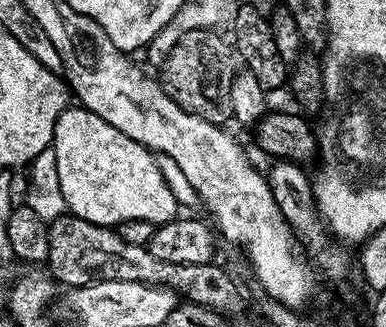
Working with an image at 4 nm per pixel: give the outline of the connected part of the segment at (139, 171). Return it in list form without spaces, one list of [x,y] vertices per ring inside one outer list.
[[[77,104],[66,108],[55,124],[52,148],[55,152],[55,164],[59,168],[59,188],[63,188],[63,200],[68,213],[76,218],[82,218],[96,226],[113,228],[123,220],[147,220],[159,227],[178,217],[178,200],[171,192],[167,180],[163,180],[161,169],[157,167],[157,158],[142,142],[131,140],[131,136],[107,124],[107,120],[95,116],[95,112]]]

